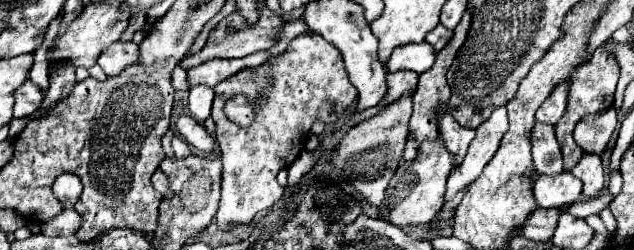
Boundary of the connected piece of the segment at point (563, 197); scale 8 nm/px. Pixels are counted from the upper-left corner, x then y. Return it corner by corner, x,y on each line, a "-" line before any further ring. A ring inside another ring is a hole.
540,175
534,183
536,203
544,209
568,207
582,195
582,183
574,175

